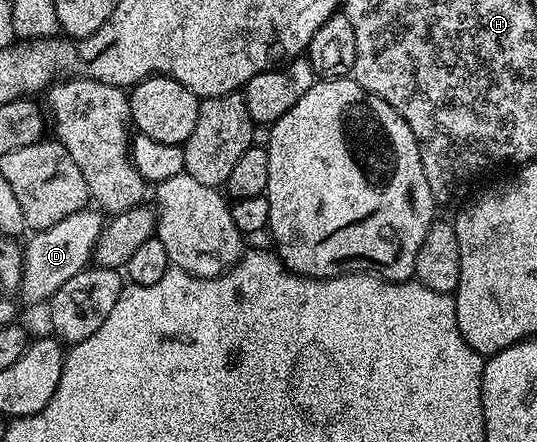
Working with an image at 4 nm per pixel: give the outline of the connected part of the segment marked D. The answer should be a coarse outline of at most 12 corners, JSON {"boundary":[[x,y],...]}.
{"boundary":[[82,209],[24,240],[19,299],[48,304],[90,266],[103,226]]}

